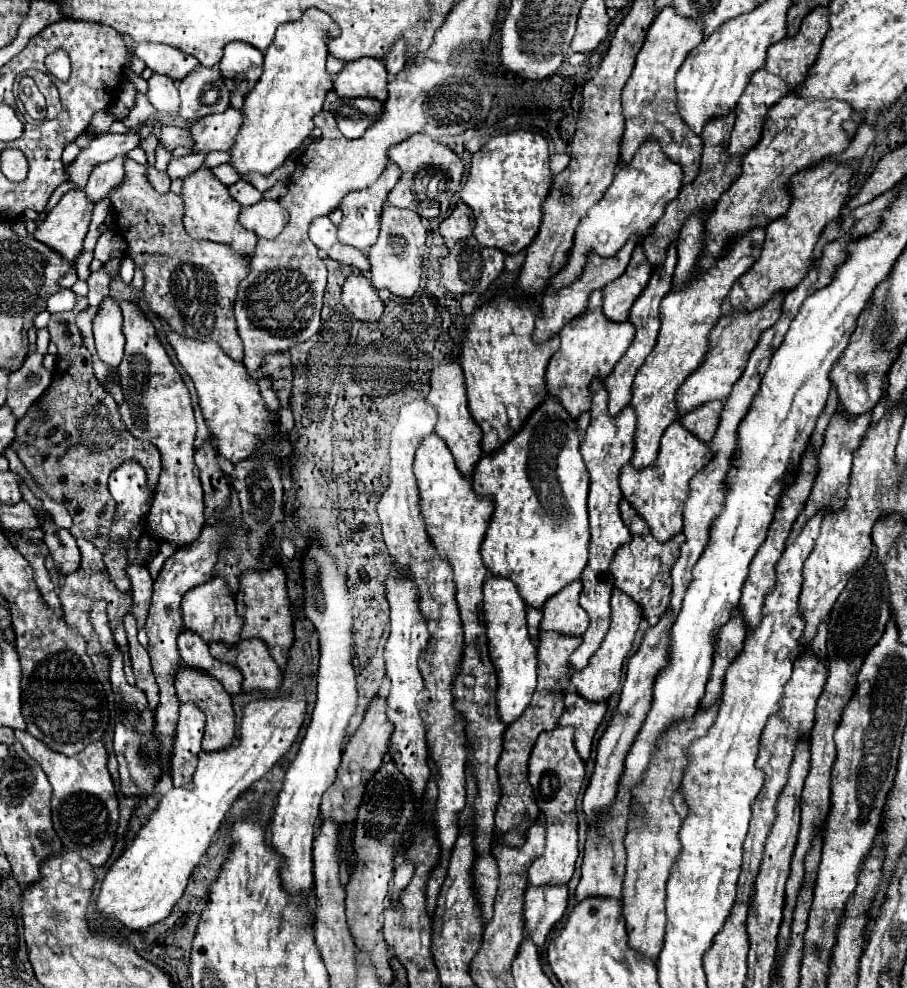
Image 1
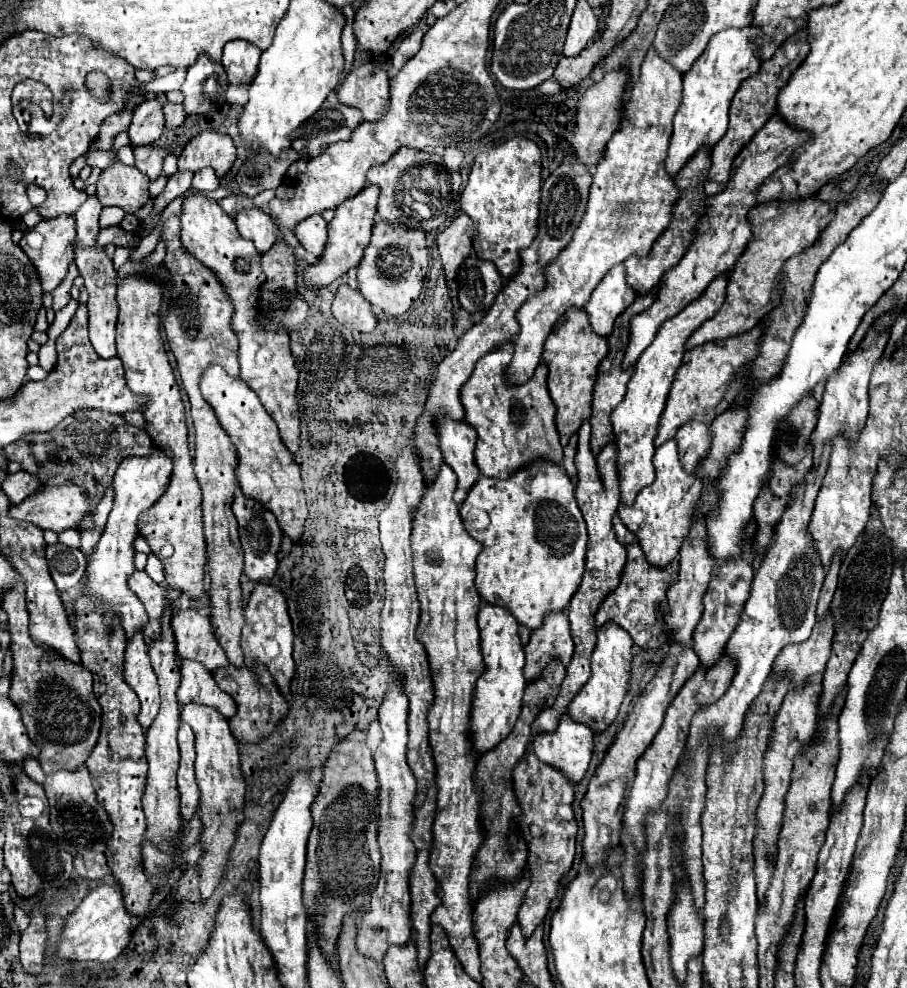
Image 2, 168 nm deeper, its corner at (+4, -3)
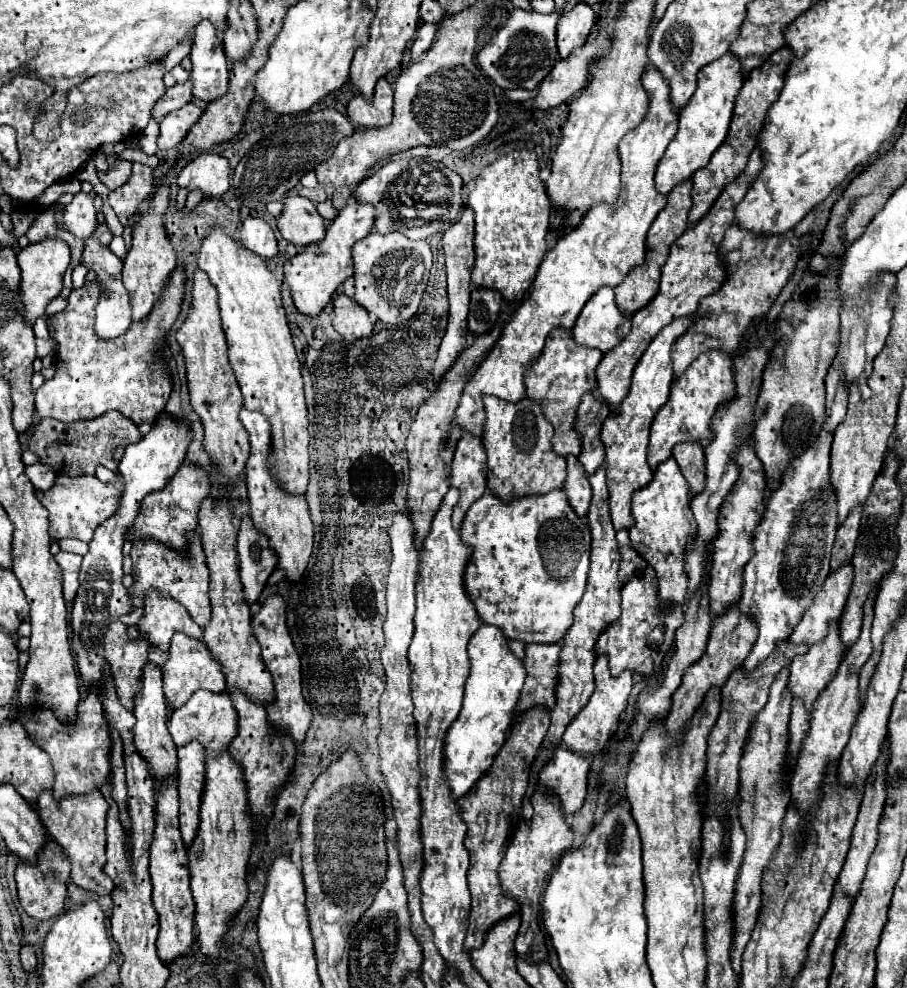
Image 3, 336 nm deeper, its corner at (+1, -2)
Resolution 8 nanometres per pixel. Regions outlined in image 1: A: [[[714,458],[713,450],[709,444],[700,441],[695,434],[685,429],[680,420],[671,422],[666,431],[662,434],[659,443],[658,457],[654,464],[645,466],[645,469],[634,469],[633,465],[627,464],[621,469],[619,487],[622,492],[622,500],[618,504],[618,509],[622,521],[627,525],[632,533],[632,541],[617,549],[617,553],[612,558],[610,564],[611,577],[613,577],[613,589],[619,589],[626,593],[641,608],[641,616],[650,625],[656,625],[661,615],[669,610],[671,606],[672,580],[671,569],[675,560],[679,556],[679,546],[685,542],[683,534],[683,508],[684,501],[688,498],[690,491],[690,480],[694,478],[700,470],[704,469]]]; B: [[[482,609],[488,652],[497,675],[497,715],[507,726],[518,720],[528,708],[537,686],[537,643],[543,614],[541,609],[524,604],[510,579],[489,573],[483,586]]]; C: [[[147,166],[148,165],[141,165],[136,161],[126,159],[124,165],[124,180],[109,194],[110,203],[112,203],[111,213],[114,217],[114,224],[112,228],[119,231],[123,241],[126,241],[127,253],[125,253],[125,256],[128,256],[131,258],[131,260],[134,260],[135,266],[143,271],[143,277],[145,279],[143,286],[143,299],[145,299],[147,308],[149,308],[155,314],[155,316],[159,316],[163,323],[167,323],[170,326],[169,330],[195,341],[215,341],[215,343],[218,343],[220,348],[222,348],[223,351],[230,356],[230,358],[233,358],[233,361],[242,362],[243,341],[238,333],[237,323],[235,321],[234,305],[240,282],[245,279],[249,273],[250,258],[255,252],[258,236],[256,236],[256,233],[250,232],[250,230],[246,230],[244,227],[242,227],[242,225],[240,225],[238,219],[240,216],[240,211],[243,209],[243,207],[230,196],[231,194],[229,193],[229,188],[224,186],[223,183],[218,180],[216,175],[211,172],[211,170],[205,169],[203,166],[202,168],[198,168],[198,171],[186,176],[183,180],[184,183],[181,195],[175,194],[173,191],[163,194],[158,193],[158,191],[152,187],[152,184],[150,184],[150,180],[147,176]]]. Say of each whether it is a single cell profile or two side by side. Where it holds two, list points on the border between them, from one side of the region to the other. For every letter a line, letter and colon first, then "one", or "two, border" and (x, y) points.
A: two, border (623, 497), (645, 522), (651, 534), (658, 541), (668, 540), (675, 534), (682, 534)
B: two, border (527, 606), (527, 633), (536, 644)
C: two, border (181, 195), (184, 208), (182, 223), (188, 235), (228, 244), (235, 252), (249, 259)

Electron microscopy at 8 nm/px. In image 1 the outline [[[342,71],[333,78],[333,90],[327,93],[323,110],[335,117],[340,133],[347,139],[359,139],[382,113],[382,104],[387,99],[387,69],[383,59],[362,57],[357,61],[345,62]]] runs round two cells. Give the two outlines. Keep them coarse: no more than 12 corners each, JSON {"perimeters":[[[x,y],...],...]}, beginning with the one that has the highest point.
{"perimeters":[[[383,59],[345,62],[333,78],[343,98],[387,99]],[[334,90],[323,110],[340,133],[359,139],[382,113],[383,102],[343,98]]]}

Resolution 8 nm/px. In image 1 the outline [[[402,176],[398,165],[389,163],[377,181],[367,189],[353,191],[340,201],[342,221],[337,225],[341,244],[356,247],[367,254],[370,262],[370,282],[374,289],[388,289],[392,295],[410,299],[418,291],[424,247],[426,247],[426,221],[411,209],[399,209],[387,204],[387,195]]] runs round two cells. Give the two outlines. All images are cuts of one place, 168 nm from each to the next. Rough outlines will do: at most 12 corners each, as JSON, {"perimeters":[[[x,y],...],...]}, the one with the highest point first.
{"perimeters":[[[389,163],[367,189],[340,201],[341,244],[368,252],[387,195],[402,176]],[[385,204],[368,249],[374,289],[418,291],[426,221]]]}

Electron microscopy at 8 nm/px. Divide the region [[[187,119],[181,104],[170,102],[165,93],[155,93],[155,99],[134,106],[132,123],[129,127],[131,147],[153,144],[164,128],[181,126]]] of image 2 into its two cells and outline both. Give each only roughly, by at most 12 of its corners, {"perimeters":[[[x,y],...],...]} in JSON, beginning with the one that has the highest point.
{"perimeters":[[[155,93],[166,129],[181,126],[187,115],[165,93]],[[157,99],[134,106],[131,147],[153,144],[165,121]]]}

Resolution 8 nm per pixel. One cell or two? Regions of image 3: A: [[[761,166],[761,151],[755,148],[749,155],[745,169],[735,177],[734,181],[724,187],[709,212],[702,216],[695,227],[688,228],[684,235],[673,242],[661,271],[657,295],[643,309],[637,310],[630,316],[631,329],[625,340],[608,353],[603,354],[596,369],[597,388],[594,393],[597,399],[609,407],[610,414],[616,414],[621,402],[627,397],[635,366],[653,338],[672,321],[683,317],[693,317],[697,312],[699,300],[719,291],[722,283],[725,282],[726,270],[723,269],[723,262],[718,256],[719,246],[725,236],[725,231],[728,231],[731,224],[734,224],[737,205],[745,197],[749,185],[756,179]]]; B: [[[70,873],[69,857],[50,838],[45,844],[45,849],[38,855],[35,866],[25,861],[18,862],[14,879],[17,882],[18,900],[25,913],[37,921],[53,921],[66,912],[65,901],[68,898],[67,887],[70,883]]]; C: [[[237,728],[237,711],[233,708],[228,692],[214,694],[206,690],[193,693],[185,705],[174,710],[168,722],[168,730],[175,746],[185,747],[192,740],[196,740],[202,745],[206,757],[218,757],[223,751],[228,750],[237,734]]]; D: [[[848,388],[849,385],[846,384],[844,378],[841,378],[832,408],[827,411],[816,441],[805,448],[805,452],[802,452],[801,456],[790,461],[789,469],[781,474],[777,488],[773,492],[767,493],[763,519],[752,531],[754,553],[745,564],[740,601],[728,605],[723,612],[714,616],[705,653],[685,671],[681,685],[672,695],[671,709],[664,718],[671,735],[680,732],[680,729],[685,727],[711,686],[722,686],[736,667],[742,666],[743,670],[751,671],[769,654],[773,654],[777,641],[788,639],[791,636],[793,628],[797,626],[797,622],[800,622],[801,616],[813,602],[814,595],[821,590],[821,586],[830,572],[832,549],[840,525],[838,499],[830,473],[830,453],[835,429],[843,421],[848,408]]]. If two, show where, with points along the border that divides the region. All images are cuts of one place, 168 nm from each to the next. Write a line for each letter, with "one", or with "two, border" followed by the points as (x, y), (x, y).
A: one
B: one
C: one
D: two, border (738, 603), (739, 607), (756, 622), (757, 628), (756, 639), (745, 655), (742, 666)

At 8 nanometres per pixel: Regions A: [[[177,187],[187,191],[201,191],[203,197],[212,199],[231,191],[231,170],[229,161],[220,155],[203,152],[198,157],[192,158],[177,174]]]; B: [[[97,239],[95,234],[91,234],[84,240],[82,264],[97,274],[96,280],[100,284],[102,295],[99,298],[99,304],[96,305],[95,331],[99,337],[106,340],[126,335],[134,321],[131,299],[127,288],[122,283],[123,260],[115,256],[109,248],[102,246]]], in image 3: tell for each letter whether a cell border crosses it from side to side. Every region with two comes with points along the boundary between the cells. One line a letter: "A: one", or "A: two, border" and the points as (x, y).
A: one
B: one

